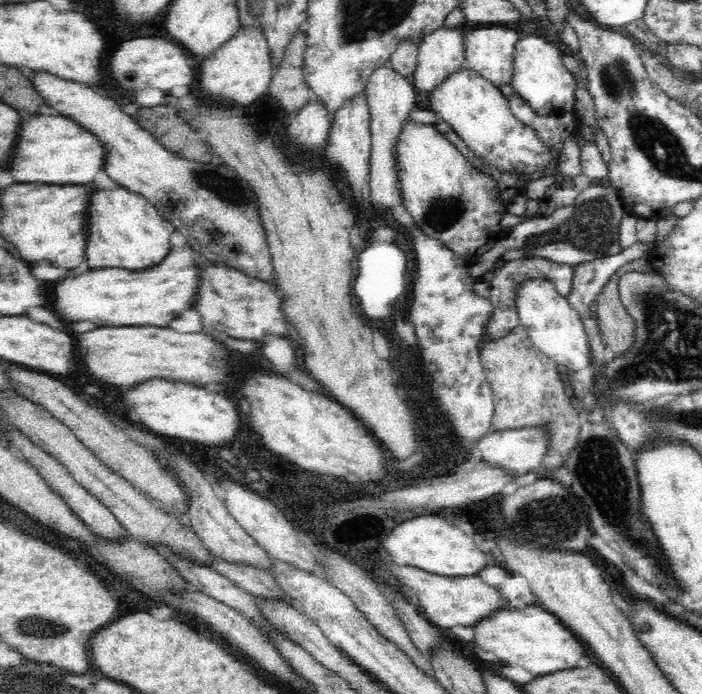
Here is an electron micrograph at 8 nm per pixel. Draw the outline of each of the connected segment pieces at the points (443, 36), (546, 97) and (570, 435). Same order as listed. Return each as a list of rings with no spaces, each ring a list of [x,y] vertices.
[[[438,28],[419,44],[417,65],[410,82],[420,94],[432,95],[448,74],[462,70],[465,61],[464,34],[460,28]]]
[[[527,35],[514,46],[513,77],[509,84],[514,94],[526,101],[538,116],[562,116],[573,111],[577,84],[562,63],[562,50],[551,39]]]
[[[524,325],[514,327],[502,338],[489,340],[480,348],[482,364],[490,388],[495,396],[492,429],[494,431],[517,430],[524,427],[550,427],[552,431],[549,450],[560,452],[562,464],[568,463],[572,450],[578,445],[578,436],[583,421],[574,410],[572,401],[564,393],[558,363],[540,352],[533,345]]]

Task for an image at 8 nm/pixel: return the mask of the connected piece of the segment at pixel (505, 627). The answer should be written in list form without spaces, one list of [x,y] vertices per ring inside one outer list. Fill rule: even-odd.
[[[542,607],[523,609],[500,609],[484,621],[474,625],[472,645],[492,652],[497,661],[508,666],[522,666],[539,677],[542,674],[556,673],[556,670],[573,669],[578,658],[586,656],[585,643],[560,622],[557,616]],[[562,658],[562,662],[558,662]]]

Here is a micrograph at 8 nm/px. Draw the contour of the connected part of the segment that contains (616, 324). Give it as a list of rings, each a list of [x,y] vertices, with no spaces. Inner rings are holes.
[[[644,258],[624,263],[624,266],[620,266],[618,272],[615,272],[602,287],[594,302],[597,327],[601,331],[602,342],[605,343],[605,352],[609,359],[625,353],[633,344],[635,337],[633,318],[621,303],[619,278],[624,273],[635,271],[645,273],[647,269],[649,266]]]

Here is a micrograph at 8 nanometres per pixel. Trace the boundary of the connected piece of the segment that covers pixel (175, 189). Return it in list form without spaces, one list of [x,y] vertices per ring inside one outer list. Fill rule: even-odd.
[[[27,72],[34,84],[34,89],[45,98],[45,104],[66,118],[74,119],[80,126],[84,126],[92,134],[101,138],[108,148],[108,157],[105,158],[105,171],[114,182],[122,187],[142,195],[150,204],[153,204],[158,214],[171,222],[176,231],[182,234],[187,245],[194,251],[204,254],[209,262],[220,263],[224,266],[242,271],[260,280],[277,280],[277,273],[273,267],[273,258],[270,256],[269,243],[266,239],[266,228],[261,222],[261,215],[257,211],[257,198],[252,187],[236,174],[232,167],[220,166],[210,162],[194,162],[173,151],[166,150],[157,135],[150,134],[144,126],[122,112],[119,105],[112,98],[98,96],[92,88],[84,88],[83,84],[67,82],[46,72]]]

